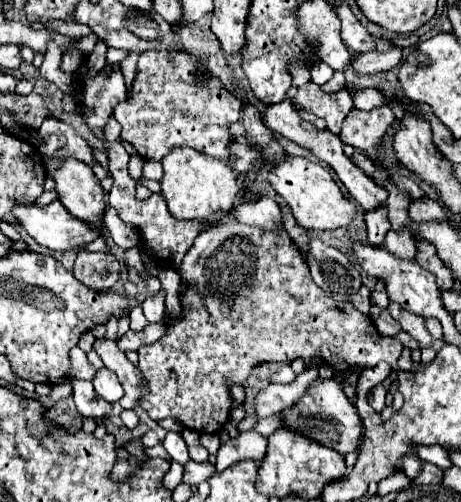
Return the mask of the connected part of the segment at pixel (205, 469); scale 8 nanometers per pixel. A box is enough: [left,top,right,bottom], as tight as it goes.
[182,460,216,486]

